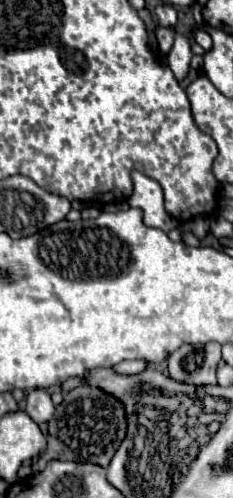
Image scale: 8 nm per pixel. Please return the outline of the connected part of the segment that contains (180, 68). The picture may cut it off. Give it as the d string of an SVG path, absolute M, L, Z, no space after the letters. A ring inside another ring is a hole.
M177 35L175 37L175 43L173 43L173 47L171 47L171 51L169 51L167 57L169 57L169 67L171 67L173 75L175 75L175 79L177 81L185 79L187 73L189 73L191 57L193 57L189 39L185 35Z

